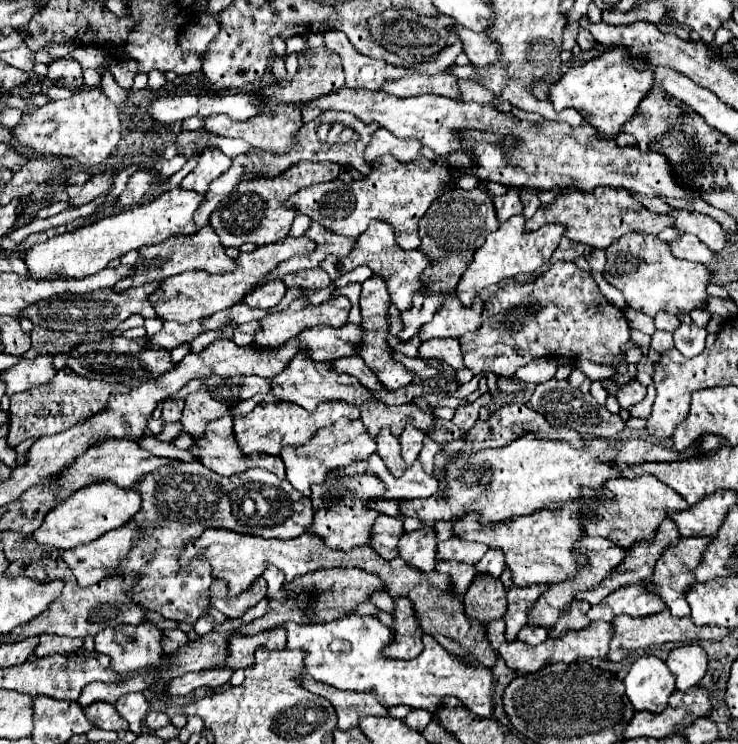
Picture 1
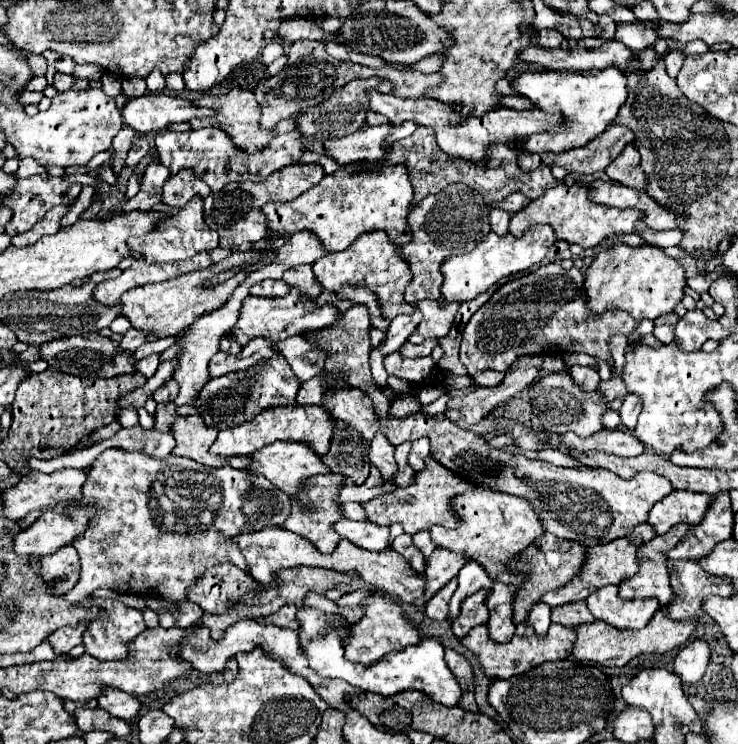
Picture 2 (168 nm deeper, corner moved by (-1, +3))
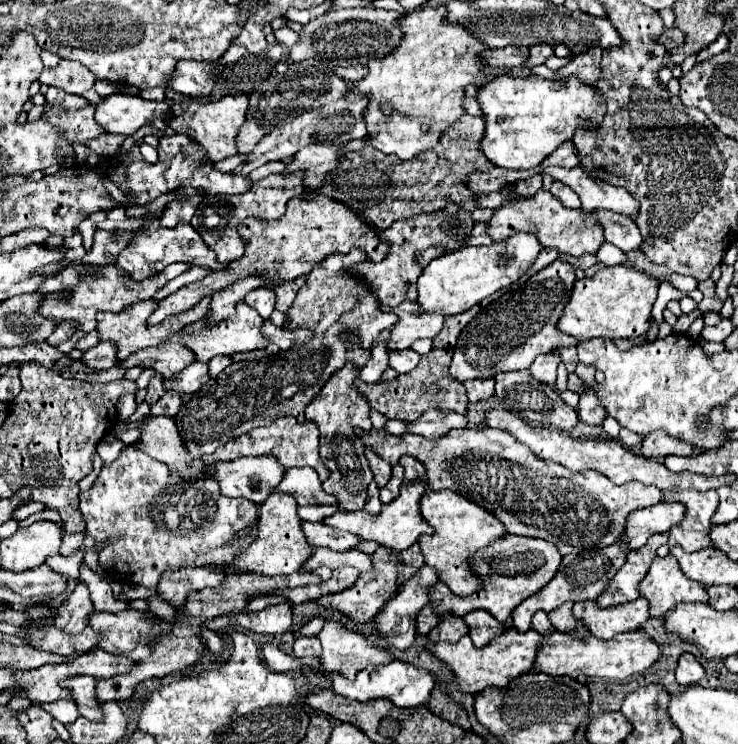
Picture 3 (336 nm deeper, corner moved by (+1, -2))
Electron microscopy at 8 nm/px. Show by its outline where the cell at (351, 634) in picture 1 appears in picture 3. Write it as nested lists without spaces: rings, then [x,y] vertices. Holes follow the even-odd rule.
[[[394,659],[387,665],[380,665],[375,669],[364,669],[356,675],[354,681],[344,679],[340,673],[330,673],[332,679],[332,689],[338,695],[344,695],[348,699],[356,699],[356,701],[370,701],[370,699],[378,699],[378,697],[386,697],[394,703],[398,703],[398,707],[422,707],[428,705],[432,687],[434,687],[434,673],[416,667],[412,663]]]

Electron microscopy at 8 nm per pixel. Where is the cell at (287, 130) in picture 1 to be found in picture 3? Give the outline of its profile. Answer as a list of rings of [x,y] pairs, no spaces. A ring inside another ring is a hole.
[[[226,95],[214,103],[202,103],[198,99],[190,99],[190,103],[172,103],[172,119],[168,121],[168,125],[176,133],[190,135],[194,141],[198,141],[212,161],[220,161],[238,153],[236,135],[244,125],[246,109],[248,109],[246,95]]]

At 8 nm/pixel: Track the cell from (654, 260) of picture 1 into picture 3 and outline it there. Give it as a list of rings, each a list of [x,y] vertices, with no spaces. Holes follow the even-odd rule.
[[[612,265],[596,271],[594,277],[578,279],[570,297],[570,303],[564,309],[564,315],[558,321],[558,329],[566,335],[574,335],[578,341],[592,337],[608,339],[630,339],[644,335],[650,329],[652,305],[658,293],[660,281],[644,271],[638,271],[628,265]]]

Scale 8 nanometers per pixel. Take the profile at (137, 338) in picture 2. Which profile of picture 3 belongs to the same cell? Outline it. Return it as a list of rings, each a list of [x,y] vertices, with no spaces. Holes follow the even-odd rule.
[[[102,341],[100,345],[84,351],[82,361],[88,367],[94,367],[94,369],[110,369],[110,367],[114,367],[118,363],[118,359],[114,355],[114,343]]]

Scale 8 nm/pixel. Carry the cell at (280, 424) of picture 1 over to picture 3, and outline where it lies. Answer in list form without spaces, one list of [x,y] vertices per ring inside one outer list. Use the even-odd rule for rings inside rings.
[[[280,417],[274,423],[270,423],[268,427],[258,427],[258,429],[252,429],[250,433],[246,433],[246,435],[230,439],[226,445],[218,447],[214,451],[214,455],[204,457],[204,461],[206,463],[216,463],[216,461],[232,461],[232,459],[238,459],[238,457],[244,457],[244,455],[268,455],[268,453],[272,453],[284,467],[304,467],[304,465],[308,465],[308,467],[318,471],[322,481],[326,481],[330,471],[320,461],[318,439],[320,439],[320,435],[318,435],[318,427],[314,427],[314,423],[306,423],[306,421],[300,423],[294,417]]]

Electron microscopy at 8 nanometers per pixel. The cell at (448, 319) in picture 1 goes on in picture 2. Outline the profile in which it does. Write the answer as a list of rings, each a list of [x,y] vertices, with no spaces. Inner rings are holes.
[[[422,300],[422,302],[416,302],[416,306],[422,312],[422,322],[418,324],[416,332],[424,338],[442,338],[444,334],[448,334],[454,322],[454,316],[460,308],[458,302],[442,306],[436,300]]]

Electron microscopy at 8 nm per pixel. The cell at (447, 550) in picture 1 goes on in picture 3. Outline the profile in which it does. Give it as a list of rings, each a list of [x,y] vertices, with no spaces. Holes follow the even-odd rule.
[[[424,565],[400,587],[398,595],[384,605],[378,615],[378,633],[388,639],[390,647],[406,649],[414,643],[418,611],[428,603],[428,593],[438,581],[434,567]]]

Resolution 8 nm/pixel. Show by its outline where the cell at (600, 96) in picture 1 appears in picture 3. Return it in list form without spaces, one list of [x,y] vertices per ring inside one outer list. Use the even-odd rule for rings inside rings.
[[[570,75],[560,81],[544,77],[496,77],[478,91],[478,103],[484,111],[486,137],[482,139],[484,155],[506,169],[532,169],[552,155],[562,143],[572,141],[578,123],[600,125],[606,117],[606,101],[592,85],[580,83]]]

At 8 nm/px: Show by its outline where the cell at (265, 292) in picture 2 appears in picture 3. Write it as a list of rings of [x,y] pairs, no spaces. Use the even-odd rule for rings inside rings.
[[[262,287],[262,289],[254,289],[246,295],[244,299],[252,309],[256,309],[264,319],[270,319],[272,311],[274,311],[274,303],[276,303],[276,295],[272,289]]]

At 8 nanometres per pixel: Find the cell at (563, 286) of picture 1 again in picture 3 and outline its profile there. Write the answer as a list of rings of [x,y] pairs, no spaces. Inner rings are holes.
[[[558,259],[530,277],[522,287],[504,293],[498,301],[484,307],[458,337],[450,375],[462,383],[468,379],[488,379],[496,373],[528,369],[540,353],[576,347],[578,339],[572,339],[572,335],[562,335],[556,327],[566,303],[570,301],[574,281],[574,267]]]

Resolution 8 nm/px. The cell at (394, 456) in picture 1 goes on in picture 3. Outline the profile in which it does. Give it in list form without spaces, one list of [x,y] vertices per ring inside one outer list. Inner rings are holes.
[[[366,449],[366,459],[370,461],[370,467],[372,467],[372,473],[374,473],[374,481],[378,487],[384,487],[392,475],[392,469],[390,469],[390,463],[386,463],[384,459],[378,459],[378,453],[372,451],[372,449]]]

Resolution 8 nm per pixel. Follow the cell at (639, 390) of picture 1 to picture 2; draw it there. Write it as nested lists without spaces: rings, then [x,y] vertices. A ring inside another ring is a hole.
[[[620,376],[610,378],[608,382],[600,382],[598,390],[602,392],[602,396],[606,398],[606,402],[612,402],[616,398],[624,398],[624,382],[620,382]]]

